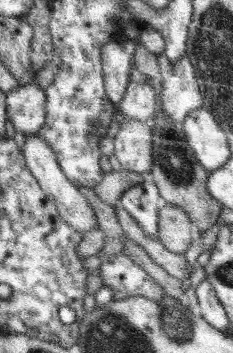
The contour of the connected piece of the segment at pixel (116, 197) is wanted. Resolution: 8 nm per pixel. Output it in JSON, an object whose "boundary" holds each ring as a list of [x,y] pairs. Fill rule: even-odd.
{"boundary":[[[121,168],[119,171],[106,173],[103,182],[96,184],[92,189],[101,202],[116,207],[119,205],[120,195],[141,182],[143,182],[141,172]]]}

